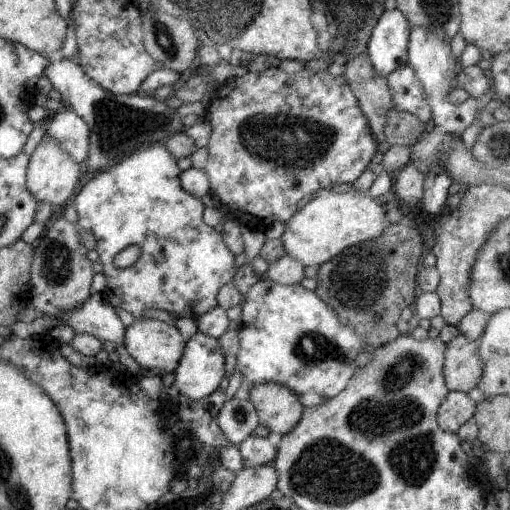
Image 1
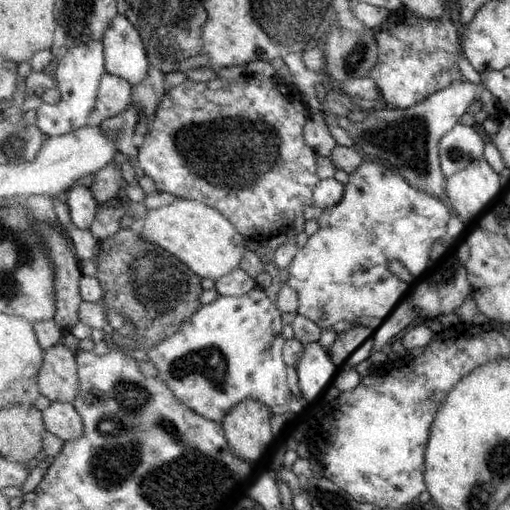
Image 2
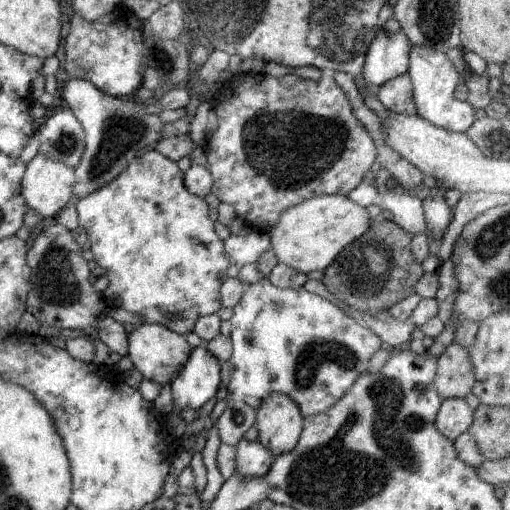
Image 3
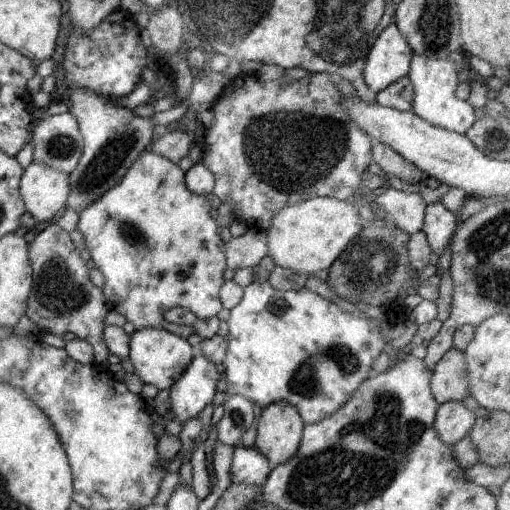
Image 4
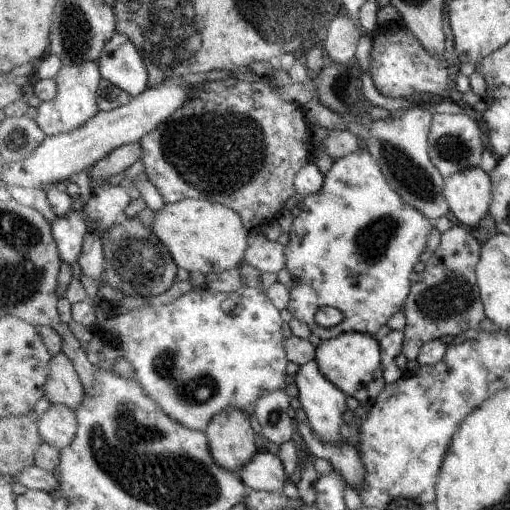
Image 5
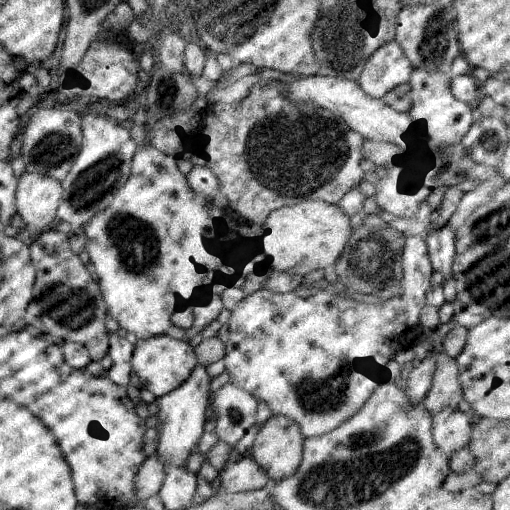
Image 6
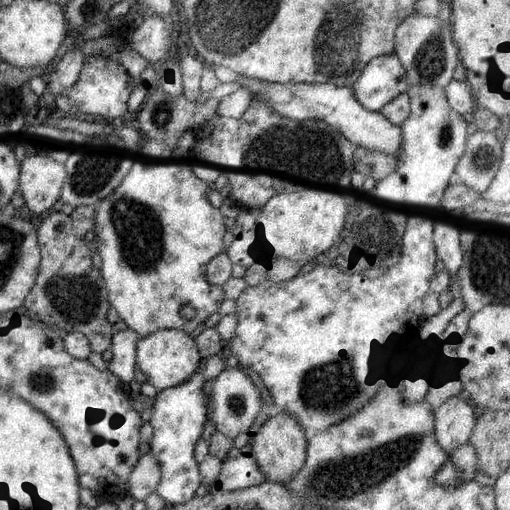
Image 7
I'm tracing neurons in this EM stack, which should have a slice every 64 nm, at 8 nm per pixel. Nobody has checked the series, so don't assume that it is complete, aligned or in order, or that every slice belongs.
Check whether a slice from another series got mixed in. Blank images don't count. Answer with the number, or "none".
none

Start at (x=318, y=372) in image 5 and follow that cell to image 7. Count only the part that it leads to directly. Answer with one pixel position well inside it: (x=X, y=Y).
(x=179, y=414)

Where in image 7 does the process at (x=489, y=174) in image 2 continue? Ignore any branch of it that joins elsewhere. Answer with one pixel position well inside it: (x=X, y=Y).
(x=41, y=179)

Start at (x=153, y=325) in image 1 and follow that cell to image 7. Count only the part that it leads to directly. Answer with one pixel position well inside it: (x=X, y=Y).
(x=167, y=358)

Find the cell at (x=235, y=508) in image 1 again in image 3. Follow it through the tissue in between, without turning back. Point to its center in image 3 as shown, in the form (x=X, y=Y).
(x=237, y=494)

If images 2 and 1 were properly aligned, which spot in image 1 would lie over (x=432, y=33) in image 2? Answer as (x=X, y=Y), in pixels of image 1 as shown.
(x=93, y=20)

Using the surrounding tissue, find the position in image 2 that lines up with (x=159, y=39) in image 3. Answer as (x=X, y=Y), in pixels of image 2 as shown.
(x=360, y=47)

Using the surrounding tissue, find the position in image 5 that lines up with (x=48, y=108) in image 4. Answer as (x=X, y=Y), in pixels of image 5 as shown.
(x=461, y=108)

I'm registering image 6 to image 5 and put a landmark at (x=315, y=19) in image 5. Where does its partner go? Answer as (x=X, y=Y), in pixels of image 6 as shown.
(x=194, y=19)

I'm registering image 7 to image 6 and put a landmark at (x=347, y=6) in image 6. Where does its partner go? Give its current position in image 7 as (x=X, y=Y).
(x=346, y=11)

